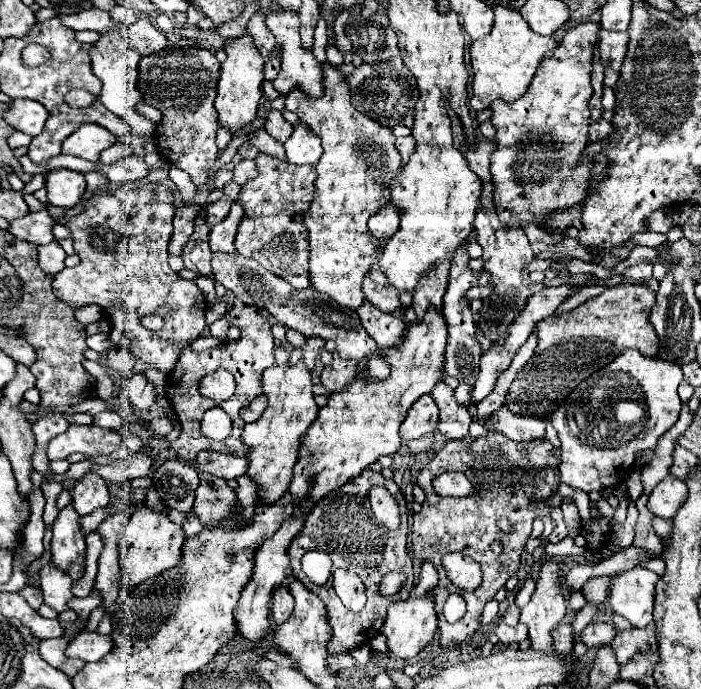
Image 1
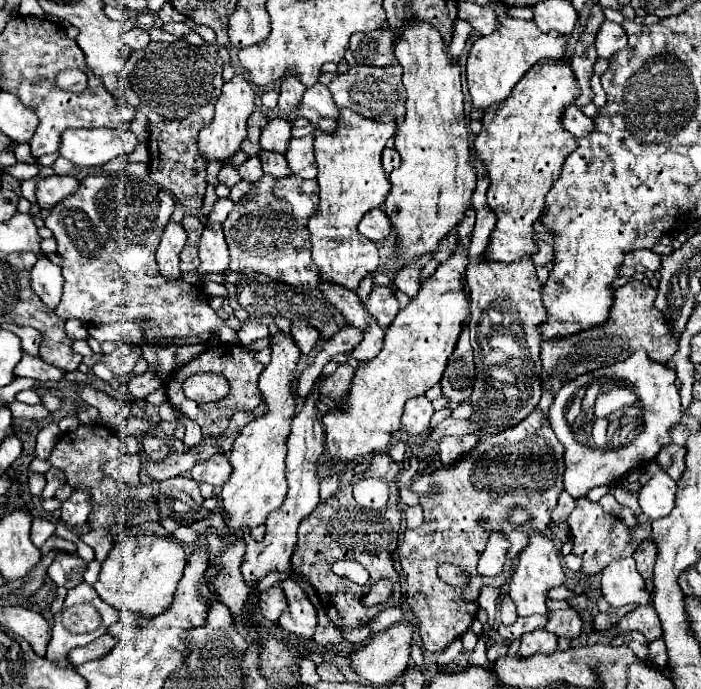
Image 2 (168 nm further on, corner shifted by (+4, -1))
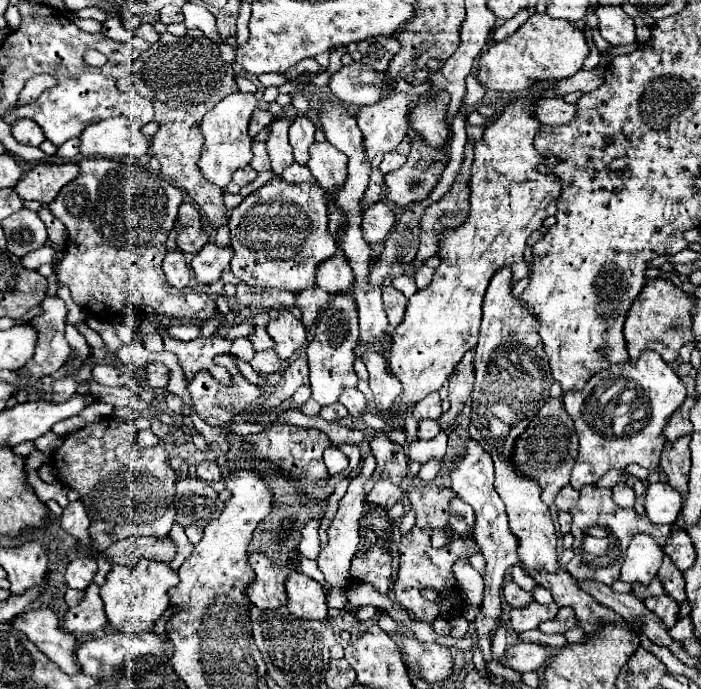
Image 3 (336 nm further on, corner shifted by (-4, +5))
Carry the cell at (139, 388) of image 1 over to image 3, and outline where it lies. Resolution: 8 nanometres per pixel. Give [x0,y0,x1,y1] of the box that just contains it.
[146,364,170,388]

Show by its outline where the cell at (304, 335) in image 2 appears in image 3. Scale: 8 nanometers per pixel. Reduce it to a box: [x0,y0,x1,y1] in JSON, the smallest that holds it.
[294,286,328,328]

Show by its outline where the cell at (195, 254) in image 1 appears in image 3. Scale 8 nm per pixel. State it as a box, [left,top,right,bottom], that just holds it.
[176,202,208,254]

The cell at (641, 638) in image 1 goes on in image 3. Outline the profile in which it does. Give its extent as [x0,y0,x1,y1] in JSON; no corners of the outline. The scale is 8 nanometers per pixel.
[644,594,678,628]

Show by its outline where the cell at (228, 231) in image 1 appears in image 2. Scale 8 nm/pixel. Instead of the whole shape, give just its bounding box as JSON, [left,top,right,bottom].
[198,224,230,272]

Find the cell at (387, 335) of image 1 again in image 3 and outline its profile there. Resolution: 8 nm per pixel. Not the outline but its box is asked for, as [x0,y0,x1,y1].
[316,252,352,292]

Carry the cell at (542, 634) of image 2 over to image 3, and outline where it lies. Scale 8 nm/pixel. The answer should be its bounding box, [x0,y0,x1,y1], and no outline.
[504,642,550,672]

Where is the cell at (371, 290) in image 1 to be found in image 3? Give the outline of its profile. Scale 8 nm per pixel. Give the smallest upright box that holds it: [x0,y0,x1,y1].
[382,286,406,328]

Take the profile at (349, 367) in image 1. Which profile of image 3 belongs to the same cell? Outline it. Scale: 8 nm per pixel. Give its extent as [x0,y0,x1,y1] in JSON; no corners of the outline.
[340,388,366,418]

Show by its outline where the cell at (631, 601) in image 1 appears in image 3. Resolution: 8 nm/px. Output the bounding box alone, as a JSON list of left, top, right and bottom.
[622,534,664,584]

